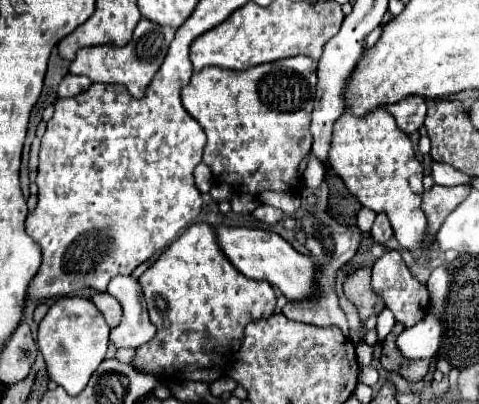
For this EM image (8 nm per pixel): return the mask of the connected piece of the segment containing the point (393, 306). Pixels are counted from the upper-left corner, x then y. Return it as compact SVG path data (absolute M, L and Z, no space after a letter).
M395 250L385 252L373 264L373 280L371 280L371 286L385 300L385 306L395 314L395 320L401 322L401 324L405 324L407 328L413 326L413 324L417 324L417 320L421 320L429 312L429 292L427 292L427 286L423 286L421 282L417 282L411 276L411 272L405 266L401 254L395 252Z

